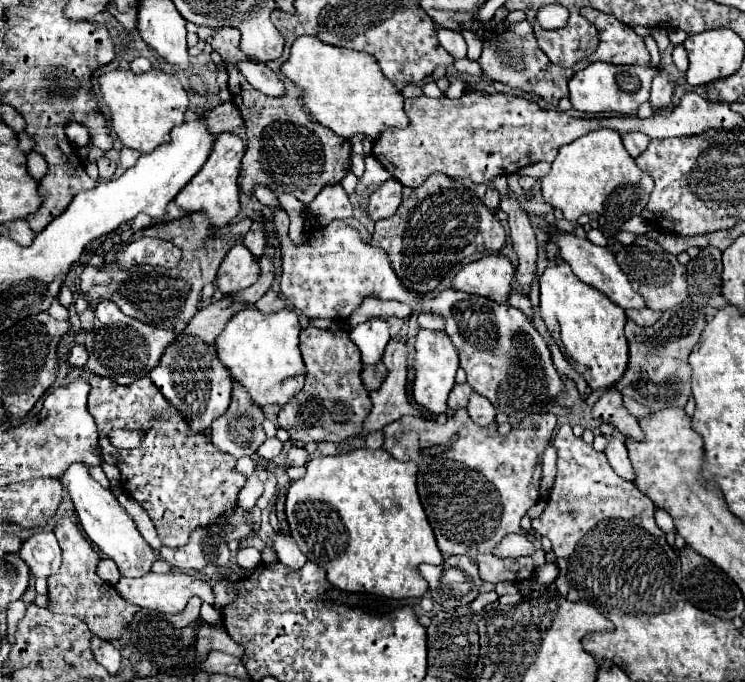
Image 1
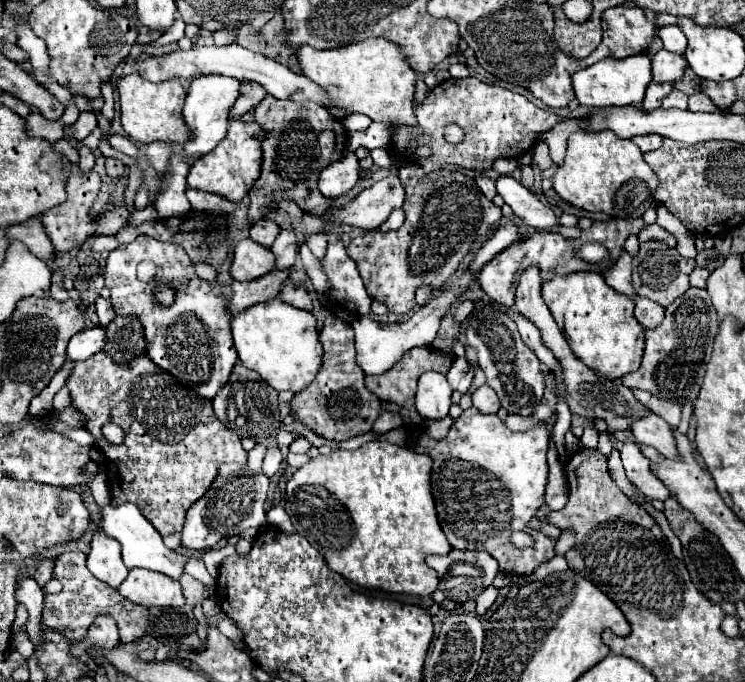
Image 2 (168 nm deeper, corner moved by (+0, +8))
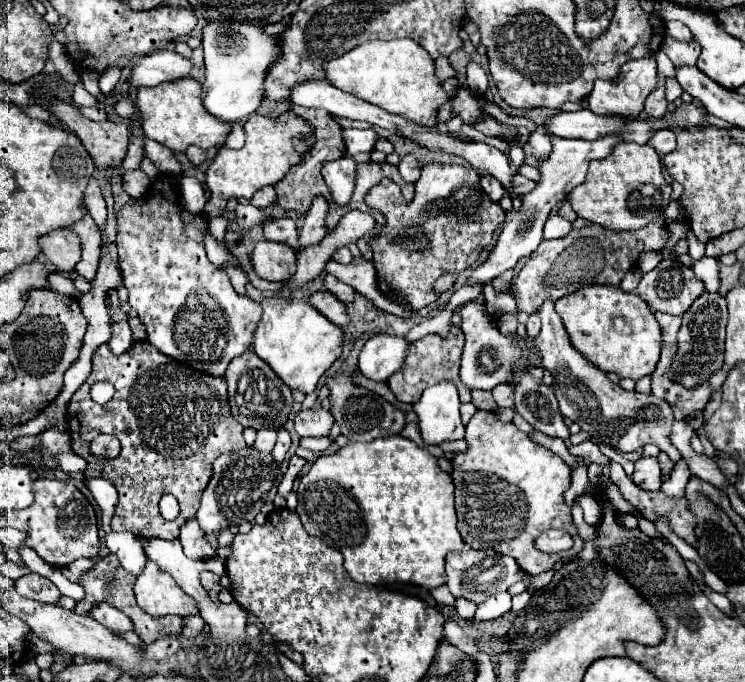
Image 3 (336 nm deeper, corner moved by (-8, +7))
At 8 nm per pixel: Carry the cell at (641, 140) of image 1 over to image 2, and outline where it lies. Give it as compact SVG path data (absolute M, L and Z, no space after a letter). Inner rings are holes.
M639 135L639 137L633 137L631 141L633 141L643 153L647 153L647 151L659 149L661 143L663 143L663 137L659 137L659 135Z

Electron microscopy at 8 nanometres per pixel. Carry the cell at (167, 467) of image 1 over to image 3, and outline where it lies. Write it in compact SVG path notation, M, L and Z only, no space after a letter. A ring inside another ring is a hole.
M135 342L131 350L123 354L113 354L107 350L107 344L101 344L93 354L93 370L83 386L73 394L67 408L67 424L69 434L73 438L73 452L87 460L87 480L93 476L107 478L119 492L119 502L115 508L115 516L111 520L113 530L127 530L135 536L145 538L165 538L175 540L179 536L179 528L189 522L199 510L201 494L207 488L207 482L213 474L213 462L227 452L237 452L247 448L243 440L243 426L231 416L229 398L227 398L227 382L225 378L213 378L209 374L191 370L189 366L161 354L155 346L147 342ZM95 382L111 382L115 386L115 394L107 404L95 404L91 400L91 386ZM97 434L113 434L121 442L121 454L117 458L99 458L93 456L89 446ZM163 494L173 494L179 500L181 512L175 520L165 522L159 512L159 498Z

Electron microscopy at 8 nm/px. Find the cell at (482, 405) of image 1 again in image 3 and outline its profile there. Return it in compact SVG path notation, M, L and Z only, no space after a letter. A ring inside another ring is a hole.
M499 384L491 392L499 408L513 408L513 390L509 384Z

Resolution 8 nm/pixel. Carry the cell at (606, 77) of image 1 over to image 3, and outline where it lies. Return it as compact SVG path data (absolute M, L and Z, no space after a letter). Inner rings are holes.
M645 56L639 60L631 60L621 66L615 80L595 80L595 86L589 94L589 108L595 114L621 114L621 116L639 116L643 112L645 98L657 86L657 64L653 56Z

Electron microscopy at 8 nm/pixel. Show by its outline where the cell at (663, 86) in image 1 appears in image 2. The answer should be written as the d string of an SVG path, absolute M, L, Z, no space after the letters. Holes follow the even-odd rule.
M667 49L657 51L657 55L651 59L653 63L653 81L657 83L677 83L681 81L685 69L687 69L687 59L679 53L671 53Z

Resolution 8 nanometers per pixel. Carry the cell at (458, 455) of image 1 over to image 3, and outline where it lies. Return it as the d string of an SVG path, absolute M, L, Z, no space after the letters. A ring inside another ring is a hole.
M477 410L465 432L467 450L451 458L451 478L455 484L457 530L475 550L493 548L499 554L513 556L519 568L537 576L561 558L581 552L583 540L571 524L571 510L563 502L563 492L571 484L571 468L551 450L535 444L527 434L519 432L513 422L501 422L495 412ZM483 424L485 428L483 436ZM551 528L567 530L575 546L565 554L543 554L535 548L535 538Z

